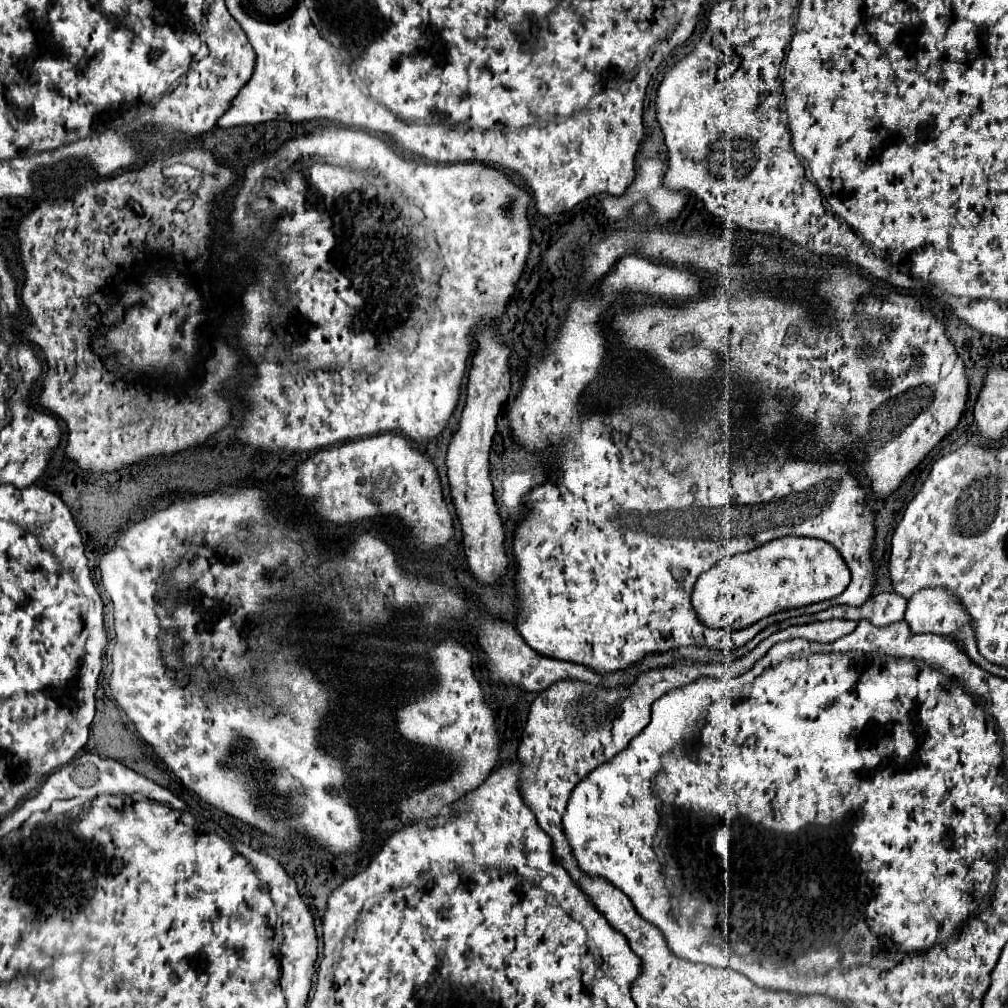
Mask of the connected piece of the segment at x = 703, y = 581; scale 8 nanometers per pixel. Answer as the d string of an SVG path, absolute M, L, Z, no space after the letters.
M783 536L783 538L771 540L769 544L763 544L755 550L735 554L731 558L723 558L717 562L717 566L703 572L695 584L693 606L695 606L695 612L699 614L699 620L707 626L741 630L769 614L835 598L849 586L849 580L851 580L851 572L849 572L845 560L841 560L841 554L837 550L833 550L833 546L829 542L807 538L807 536L801 536L801 538Z

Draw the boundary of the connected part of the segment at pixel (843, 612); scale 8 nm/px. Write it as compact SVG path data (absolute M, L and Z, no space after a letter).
M883 592L871 596L865 604L861 606L837 606L837 608L827 608L819 614L811 616L799 616L793 618L791 622L795 624L805 624L805 622L817 622L817 620L831 620L831 618L843 618L843 620L869 620L875 626L889 626L893 622L903 620L907 600L899 596L897 592Z

